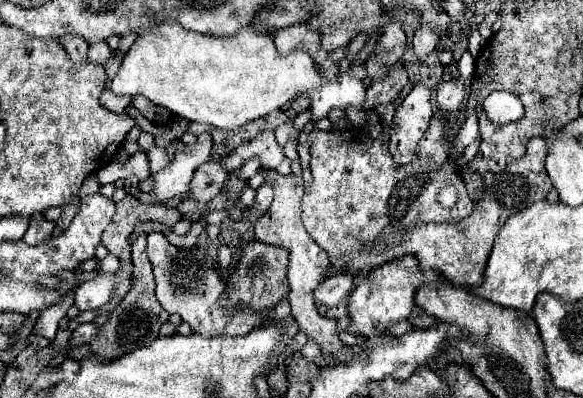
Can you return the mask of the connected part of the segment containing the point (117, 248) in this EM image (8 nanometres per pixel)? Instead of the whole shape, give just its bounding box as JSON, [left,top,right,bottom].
[102,195,182,287]

